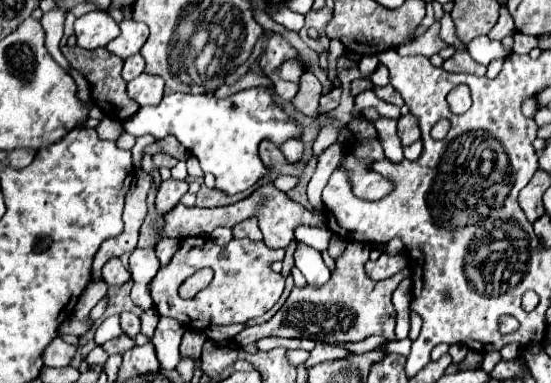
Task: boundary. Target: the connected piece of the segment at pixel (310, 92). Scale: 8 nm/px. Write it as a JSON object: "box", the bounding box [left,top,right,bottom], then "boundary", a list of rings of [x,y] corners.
{"box":[291,71,322,118],"boundary":[[[304,71],[300,79],[299,91],[291,103],[303,114],[317,118],[321,91],[322,85],[315,75],[310,71]]]}

